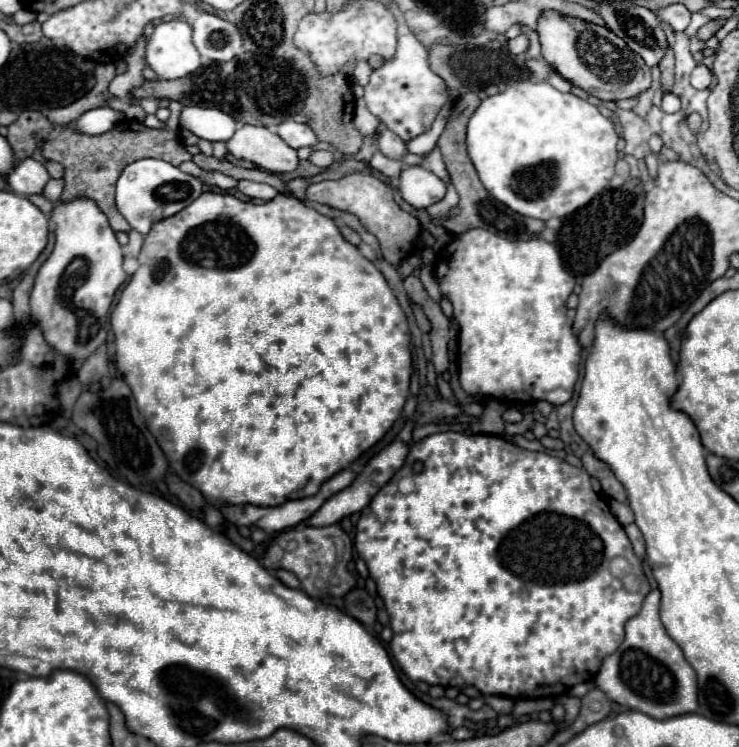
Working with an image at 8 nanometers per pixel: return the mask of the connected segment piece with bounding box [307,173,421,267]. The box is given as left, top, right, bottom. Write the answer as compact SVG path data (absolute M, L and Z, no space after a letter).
M351 173L345 175L339 181L321 181L321 183L313 183L307 189L307 199L309 201L317 201L317 203L325 203L333 209L345 211L345 213L353 213L355 217L359 217L361 225L373 233L381 245L381 253L383 257L397 267L401 259L405 259L407 255L411 255L413 251L413 241L419 237L421 233L421 225L419 221L405 213L393 199L391 187L385 185L383 181L379 181L377 177L369 175L369 173Z

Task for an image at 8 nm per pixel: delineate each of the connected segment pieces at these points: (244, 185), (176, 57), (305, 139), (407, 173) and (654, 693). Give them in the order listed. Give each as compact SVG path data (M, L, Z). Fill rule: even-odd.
M239 181L237 189L247 195L247 197L253 197L253 199L261 199L261 201L269 201L277 195L277 191L267 185L267 183L255 183L255 181Z
M185 21L155 25L145 51L147 65L159 79L181 79L201 67L201 55L193 45L193 29Z
M286 120L277 127L277 133L281 135L281 139L291 145L293 149L301 149L301 147L313 147L317 145L317 135L313 133L313 129L309 125L297 123L294 120Z
M405 167L399 177L401 197L415 209L425 209L445 197L445 183L427 167Z
M653 589L641 611L625 625L625 639L615 653L605 657L595 685L615 703L647 713L655 719L667 719L697 711L697 675L685 661L679 645L667 635L659 619L659 589Z

